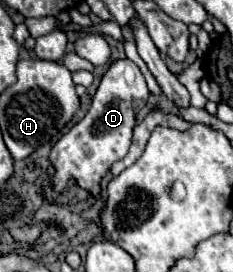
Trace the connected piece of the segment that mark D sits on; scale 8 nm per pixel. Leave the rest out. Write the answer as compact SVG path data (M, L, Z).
M126 59L118 60L110 65L104 73L96 95L92 97L92 105L82 121L78 121L60 141L52 147L48 159L54 167L50 177L50 187L60 193L68 179L76 179L76 183L92 193L96 199L100 197L102 177L110 171L112 163L122 159L132 145L132 131L136 125L138 111L146 105L150 91L144 75L138 66Z

